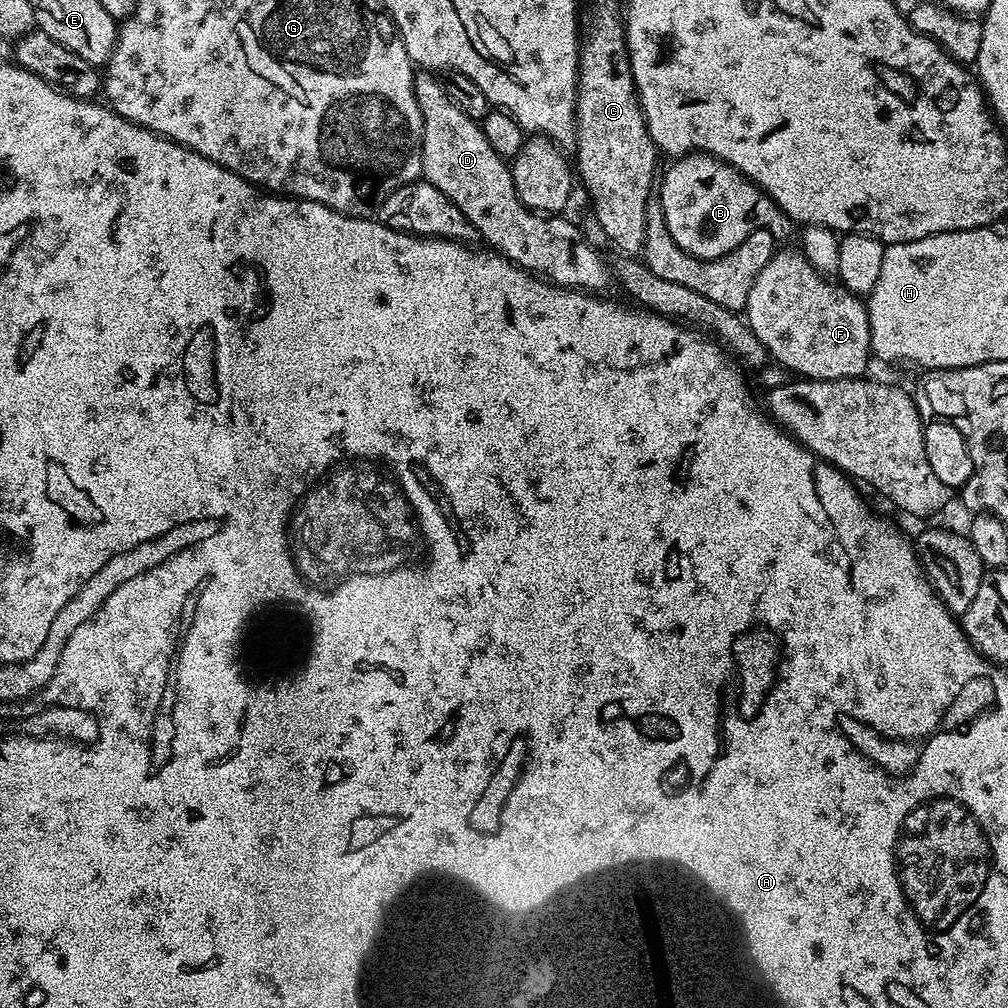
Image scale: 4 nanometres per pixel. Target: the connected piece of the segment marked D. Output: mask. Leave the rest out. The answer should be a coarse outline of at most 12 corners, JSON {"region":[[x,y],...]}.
{"region":[[431,71],[416,76],[423,179],[510,263],[600,294],[610,264],[527,208],[509,161]]}

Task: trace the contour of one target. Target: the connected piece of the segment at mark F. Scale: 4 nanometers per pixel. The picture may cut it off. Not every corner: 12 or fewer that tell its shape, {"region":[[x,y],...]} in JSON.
{"region":[[781,247],[744,317],[803,379],[863,377],[867,303]]}

